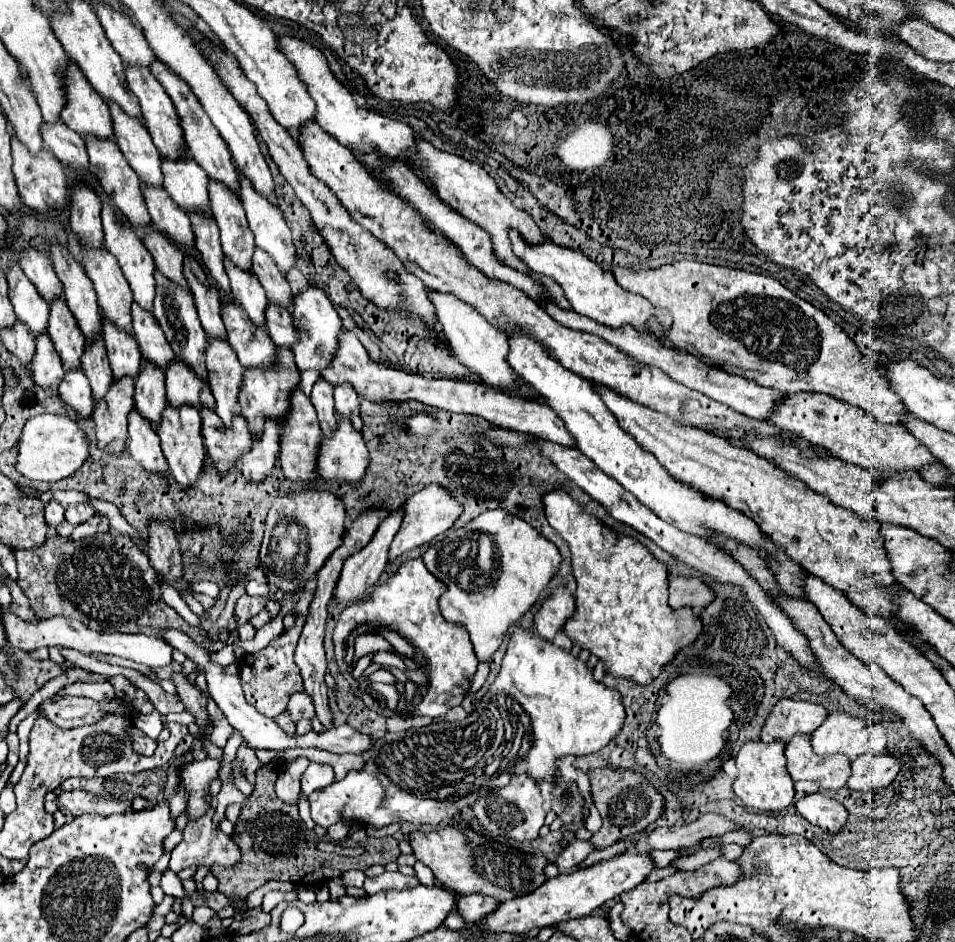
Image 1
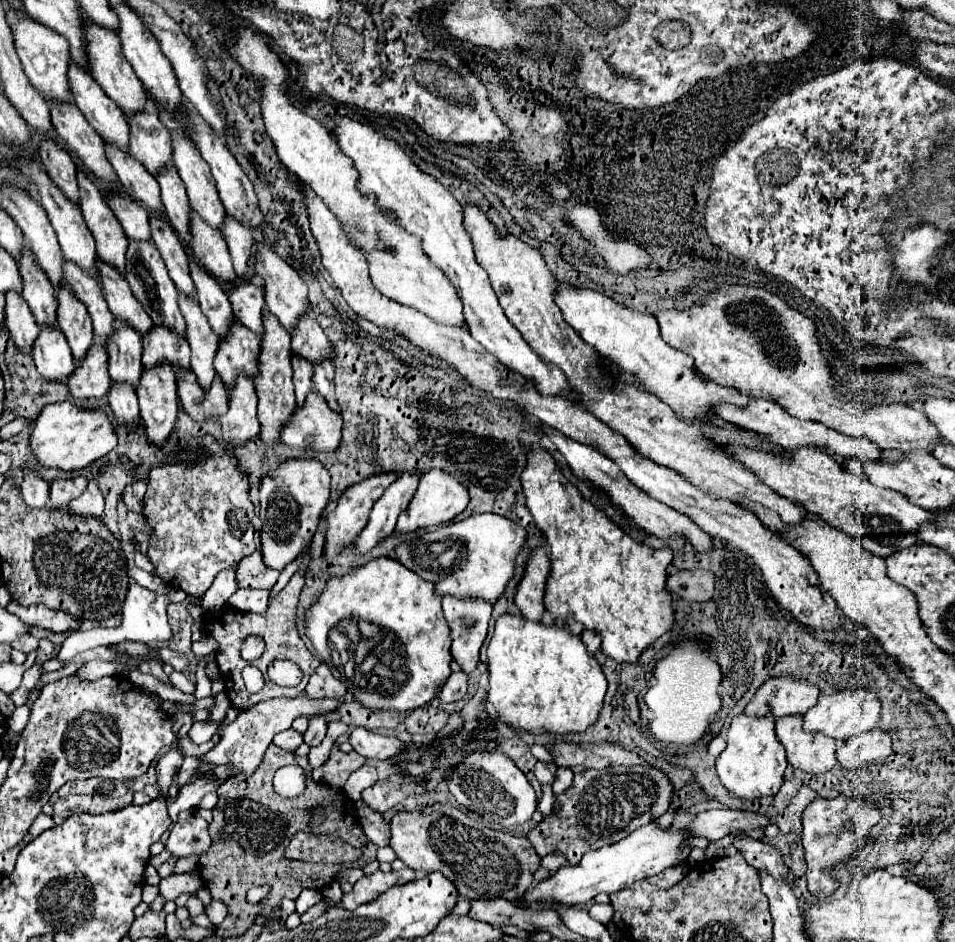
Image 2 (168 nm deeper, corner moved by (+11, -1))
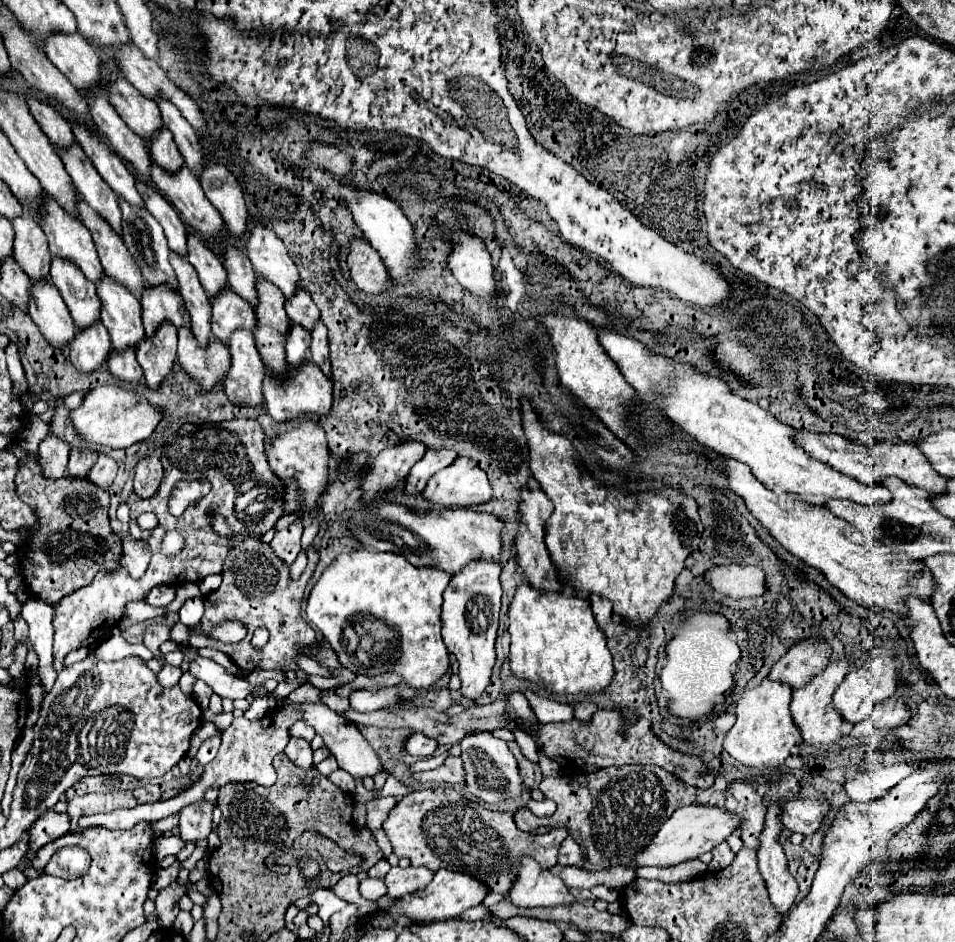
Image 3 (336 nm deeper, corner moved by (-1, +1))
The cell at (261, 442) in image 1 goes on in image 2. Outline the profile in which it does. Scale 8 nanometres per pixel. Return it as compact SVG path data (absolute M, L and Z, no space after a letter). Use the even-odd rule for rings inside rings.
M240 375L236 387L230 391L230 409L220 417L222 437L228 445L246 445L260 435L256 403L258 399L254 383L246 375Z

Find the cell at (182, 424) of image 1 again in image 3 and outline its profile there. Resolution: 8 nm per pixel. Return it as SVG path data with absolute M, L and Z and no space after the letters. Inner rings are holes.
M162 325L154 337L146 337L136 349L138 363L144 371L144 379L150 389L158 389L166 375L172 373L176 363L176 329L174 325Z

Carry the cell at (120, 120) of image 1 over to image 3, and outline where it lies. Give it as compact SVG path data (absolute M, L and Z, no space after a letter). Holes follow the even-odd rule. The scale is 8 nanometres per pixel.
M54 33L54 37L46 37L46 41L40 41L40 49L72 81L74 87L88 89L98 83L98 79L100 79L98 51L92 45L86 45L86 41L82 41L80 33Z

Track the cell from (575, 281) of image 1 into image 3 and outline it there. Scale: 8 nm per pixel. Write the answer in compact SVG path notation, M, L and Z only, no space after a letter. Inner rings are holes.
M600 329L598 339L618 365L620 373L638 393L662 405L670 419L700 443L708 445L716 453L746 463L754 477L776 493L796 493L810 507L826 507L830 499L850 499L858 505L886 505L892 501L892 493L884 485L862 485L852 477L844 477L836 469L830 469L830 465L810 457L800 445L794 443L792 427L780 423L760 405L732 395L722 379L706 377L690 365L672 363L664 357L652 355L642 343L610 329Z

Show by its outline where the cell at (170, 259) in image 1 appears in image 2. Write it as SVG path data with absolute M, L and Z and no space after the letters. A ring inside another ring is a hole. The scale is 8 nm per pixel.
M120 195L110 197L108 205L114 211L116 219L120 221L128 239L134 239L134 241L150 241L152 239L152 231L150 231L150 223L148 223L148 211L142 205L134 203L132 199L120 197Z

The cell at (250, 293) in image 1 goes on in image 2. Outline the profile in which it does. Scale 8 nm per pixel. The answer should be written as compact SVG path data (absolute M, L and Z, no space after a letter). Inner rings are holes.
M192 211L190 231L194 235L192 255L198 261L198 265L218 281L224 281L224 283L236 281L232 259L230 259L230 253L226 251L224 235L218 229L212 229L210 225L206 225L194 211Z

